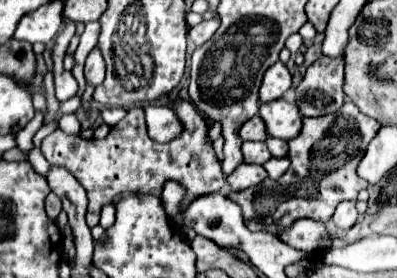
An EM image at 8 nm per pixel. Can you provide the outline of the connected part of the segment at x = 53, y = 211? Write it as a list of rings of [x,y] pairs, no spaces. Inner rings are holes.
[[[53,192],[45,198],[45,210],[47,210],[47,216],[49,216],[51,220],[55,220],[57,214],[61,212],[61,200],[59,200]]]

